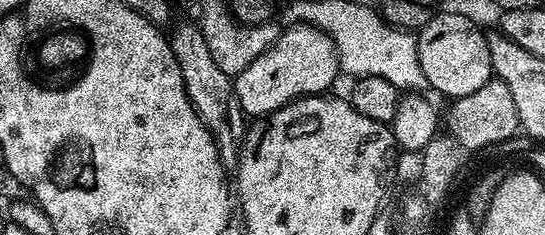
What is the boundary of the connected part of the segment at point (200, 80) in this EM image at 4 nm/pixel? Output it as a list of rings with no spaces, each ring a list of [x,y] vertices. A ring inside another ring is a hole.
[[[198,24],[177,26],[175,30],[170,30],[169,40],[173,55],[177,55],[177,67],[181,67],[181,79],[189,99],[219,144],[220,157],[224,162],[234,162],[245,132],[245,114],[237,103],[232,74],[217,67],[213,55],[209,55],[209,46],[205,44],[205,35]]]

